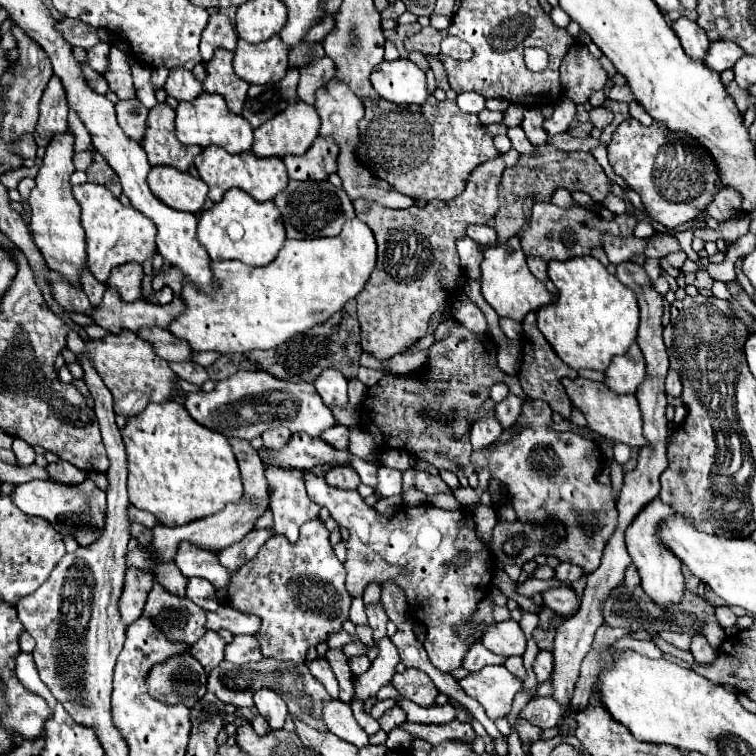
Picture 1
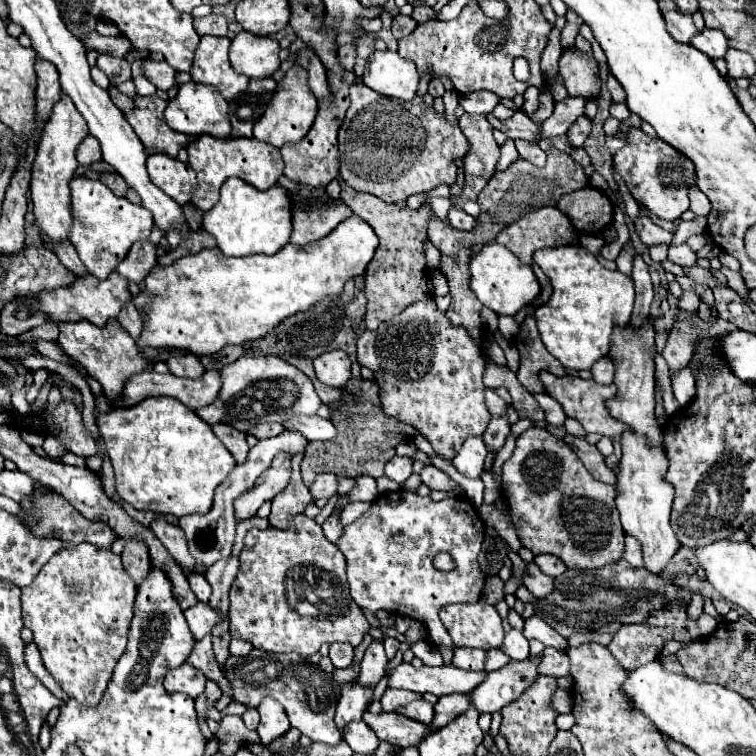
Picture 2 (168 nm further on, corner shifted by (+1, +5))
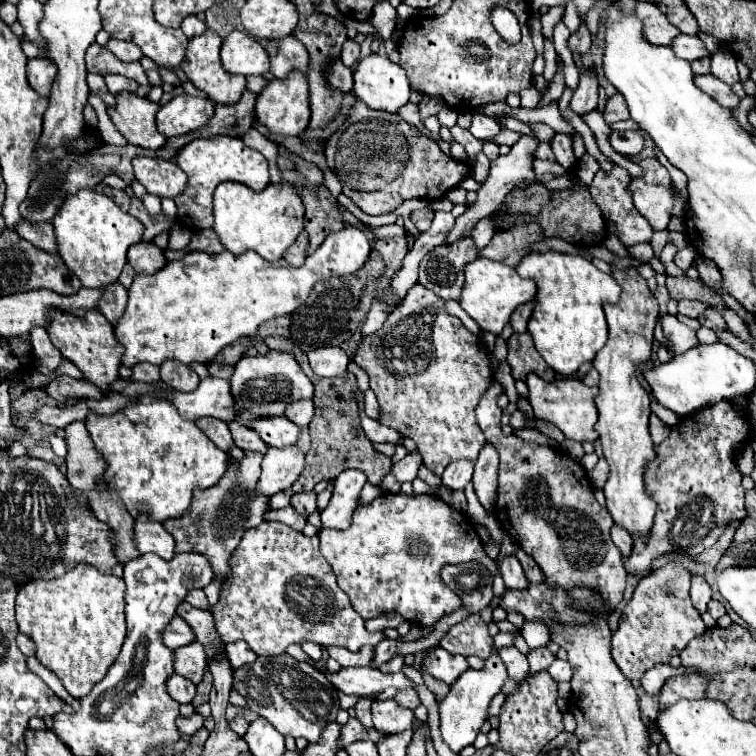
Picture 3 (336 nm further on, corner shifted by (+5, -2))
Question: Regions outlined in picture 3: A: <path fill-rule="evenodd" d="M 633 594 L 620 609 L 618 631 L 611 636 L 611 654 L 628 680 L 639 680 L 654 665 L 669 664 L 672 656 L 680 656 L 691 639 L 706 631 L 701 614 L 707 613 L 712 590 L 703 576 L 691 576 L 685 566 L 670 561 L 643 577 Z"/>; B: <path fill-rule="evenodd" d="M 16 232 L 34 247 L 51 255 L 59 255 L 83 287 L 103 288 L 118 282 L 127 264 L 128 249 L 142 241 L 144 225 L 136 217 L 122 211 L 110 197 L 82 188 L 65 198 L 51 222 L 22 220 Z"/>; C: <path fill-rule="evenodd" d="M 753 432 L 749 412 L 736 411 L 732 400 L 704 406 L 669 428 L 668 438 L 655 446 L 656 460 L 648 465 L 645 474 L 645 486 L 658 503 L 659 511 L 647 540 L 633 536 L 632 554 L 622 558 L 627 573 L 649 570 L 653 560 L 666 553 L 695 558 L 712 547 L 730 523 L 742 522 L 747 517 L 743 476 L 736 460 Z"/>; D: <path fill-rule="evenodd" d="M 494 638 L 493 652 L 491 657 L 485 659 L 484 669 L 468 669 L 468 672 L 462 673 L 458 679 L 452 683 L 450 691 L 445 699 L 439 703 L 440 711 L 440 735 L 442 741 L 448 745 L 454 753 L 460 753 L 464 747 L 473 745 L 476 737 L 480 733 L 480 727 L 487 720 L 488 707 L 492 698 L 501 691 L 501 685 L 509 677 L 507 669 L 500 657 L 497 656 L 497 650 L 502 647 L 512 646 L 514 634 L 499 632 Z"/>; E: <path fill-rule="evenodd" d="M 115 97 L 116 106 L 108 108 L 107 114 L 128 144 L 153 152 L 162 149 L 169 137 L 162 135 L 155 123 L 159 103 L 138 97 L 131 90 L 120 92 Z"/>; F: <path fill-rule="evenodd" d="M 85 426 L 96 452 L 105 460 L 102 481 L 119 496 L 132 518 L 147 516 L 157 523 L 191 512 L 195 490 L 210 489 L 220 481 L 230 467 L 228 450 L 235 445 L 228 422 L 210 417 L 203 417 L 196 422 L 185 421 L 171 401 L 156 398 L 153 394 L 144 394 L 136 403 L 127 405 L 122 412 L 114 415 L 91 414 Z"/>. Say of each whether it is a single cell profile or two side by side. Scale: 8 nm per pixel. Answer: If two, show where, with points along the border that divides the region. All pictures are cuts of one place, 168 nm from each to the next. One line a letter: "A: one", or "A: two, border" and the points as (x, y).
A: two, border (691, 576), (688, 598), (700, 614)
B: two, border (51, 221), (55, 238), (59, 254)
C: one
D: one
E: one
F: two, border (196, 422), (195, 424), (227, 454)

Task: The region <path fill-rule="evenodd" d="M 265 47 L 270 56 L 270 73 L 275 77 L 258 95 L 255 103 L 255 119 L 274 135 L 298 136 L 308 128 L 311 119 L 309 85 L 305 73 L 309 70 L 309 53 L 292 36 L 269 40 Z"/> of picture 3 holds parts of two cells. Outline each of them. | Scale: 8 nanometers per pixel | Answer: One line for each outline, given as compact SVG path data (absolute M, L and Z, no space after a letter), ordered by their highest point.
M292 36L269 41L265 48L270 56L269 71L275 78L286 79L293 72L308 73L309 53L301 41Z
M293 72L286 79L272 79L257 97L255 119L274 135L292 135L296 137L307 129L311 119L311 109L309 85L305 73Z

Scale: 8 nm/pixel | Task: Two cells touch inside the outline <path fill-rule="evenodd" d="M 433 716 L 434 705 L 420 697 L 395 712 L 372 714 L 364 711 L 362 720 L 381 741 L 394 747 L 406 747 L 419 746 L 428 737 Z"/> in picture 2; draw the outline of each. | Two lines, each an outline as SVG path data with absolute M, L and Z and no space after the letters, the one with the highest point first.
M420 697L420 699L413 700L413 702L407 705L400 706L399 709L396 709L395 713L416 720L416 722L427 723L429 725L433 721L434 705Z
M364 711L362 720L372 728L377 738L394 747L419 746L431 732L427 723L416 722L395 712L372 714Z

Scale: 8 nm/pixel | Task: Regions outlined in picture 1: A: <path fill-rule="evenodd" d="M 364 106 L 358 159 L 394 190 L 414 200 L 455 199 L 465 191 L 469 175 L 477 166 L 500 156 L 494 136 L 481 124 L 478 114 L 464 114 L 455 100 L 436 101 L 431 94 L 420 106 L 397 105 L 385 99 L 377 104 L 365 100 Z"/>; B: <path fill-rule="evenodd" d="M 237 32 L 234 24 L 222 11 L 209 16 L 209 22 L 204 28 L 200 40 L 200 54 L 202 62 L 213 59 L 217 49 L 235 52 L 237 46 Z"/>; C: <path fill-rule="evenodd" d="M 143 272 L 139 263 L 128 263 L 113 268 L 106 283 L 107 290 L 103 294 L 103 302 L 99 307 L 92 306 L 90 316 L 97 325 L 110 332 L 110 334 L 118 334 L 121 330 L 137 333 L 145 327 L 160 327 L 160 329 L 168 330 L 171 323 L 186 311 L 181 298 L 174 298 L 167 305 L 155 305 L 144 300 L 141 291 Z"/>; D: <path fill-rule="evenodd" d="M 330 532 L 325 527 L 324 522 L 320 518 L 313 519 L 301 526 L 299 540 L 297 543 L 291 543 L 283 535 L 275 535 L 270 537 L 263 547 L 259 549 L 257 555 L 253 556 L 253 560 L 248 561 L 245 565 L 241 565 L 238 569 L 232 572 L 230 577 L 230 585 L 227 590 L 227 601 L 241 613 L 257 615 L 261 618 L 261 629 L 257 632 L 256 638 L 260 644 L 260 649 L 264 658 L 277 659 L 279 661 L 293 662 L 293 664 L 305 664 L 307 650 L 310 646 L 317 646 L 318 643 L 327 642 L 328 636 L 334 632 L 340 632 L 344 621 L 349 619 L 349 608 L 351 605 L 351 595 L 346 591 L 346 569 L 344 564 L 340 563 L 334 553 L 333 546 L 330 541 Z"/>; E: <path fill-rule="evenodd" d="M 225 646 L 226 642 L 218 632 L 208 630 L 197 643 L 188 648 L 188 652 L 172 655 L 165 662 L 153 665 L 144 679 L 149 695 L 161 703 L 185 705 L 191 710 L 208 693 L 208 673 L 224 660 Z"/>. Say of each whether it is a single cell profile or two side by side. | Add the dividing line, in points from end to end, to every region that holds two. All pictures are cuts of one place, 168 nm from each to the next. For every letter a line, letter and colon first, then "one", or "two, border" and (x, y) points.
A: one
B: one
C: two, border (107, 286), (111, 286), (127, 302), (142, 298)
D: one
E: two, border (187, 652), (198, 662), (207, 673)

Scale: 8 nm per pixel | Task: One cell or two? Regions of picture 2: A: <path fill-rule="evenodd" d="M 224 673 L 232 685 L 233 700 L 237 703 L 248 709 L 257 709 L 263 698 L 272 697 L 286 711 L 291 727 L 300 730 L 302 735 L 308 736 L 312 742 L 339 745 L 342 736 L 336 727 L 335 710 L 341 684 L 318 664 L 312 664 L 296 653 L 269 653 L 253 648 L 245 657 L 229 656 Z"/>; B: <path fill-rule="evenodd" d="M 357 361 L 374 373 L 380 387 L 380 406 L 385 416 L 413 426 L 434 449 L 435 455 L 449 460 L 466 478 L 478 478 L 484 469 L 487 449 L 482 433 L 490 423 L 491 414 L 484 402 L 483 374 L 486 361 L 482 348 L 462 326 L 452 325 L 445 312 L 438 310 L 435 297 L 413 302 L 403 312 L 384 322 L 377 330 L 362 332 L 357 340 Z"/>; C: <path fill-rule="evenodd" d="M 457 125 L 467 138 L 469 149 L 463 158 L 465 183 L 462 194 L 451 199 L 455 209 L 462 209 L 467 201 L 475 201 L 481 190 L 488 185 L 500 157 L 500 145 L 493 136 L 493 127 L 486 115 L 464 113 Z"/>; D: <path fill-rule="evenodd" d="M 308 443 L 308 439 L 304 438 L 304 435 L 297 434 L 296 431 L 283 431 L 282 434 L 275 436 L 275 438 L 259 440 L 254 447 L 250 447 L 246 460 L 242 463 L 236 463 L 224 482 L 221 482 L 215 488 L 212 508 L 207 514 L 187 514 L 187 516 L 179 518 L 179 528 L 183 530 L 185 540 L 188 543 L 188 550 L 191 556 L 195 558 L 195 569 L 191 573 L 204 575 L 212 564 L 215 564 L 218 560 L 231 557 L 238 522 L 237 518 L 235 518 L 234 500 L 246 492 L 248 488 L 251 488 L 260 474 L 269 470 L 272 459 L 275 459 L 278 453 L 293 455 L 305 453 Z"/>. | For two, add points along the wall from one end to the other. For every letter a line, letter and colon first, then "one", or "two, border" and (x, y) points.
A: one
B: two, border (481, 437), (479, 435), (470, 436), (451, 460)
C: one
D: one

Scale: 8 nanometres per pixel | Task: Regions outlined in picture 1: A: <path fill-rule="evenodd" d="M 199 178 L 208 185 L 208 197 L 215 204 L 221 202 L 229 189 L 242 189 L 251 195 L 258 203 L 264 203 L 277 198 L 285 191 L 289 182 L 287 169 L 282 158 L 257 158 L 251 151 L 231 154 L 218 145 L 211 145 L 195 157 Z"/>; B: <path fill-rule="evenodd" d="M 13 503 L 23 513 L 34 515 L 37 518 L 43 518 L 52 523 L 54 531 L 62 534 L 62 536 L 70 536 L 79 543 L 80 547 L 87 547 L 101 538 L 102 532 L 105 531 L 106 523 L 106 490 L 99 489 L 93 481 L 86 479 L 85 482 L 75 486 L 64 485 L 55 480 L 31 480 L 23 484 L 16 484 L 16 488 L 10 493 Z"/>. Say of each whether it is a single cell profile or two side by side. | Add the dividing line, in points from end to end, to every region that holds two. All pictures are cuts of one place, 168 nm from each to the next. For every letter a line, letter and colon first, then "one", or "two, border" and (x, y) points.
A: one
B: one

